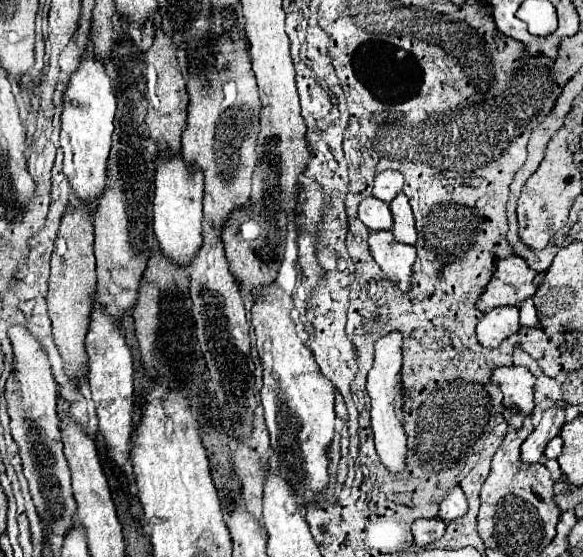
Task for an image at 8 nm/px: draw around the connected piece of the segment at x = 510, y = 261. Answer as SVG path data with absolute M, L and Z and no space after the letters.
M510 255L498 261L494 277L488 281L482 297L476 301L476 309L490 311L502 305L520 305L524 299L536 293L534 277L536 271L532 271L518 255Z

